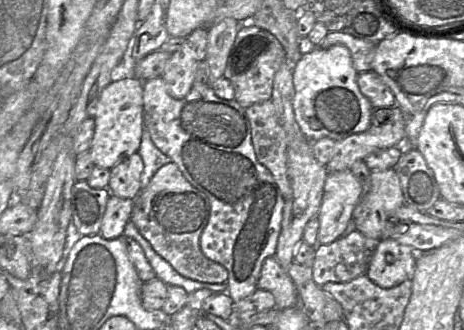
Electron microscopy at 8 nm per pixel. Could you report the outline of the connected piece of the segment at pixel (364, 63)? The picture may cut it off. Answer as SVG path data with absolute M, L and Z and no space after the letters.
M328 32L319 47L327 49L335 45L345 46L351 54L355 70L363 73L372 71L376 44L343 32Z

